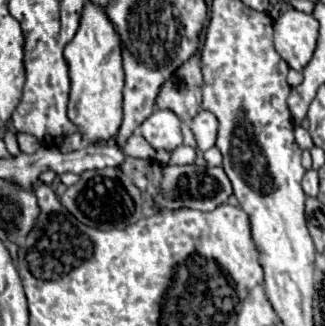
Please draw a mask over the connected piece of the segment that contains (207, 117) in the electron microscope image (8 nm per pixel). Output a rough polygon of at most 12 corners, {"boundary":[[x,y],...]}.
{"boundary":[[200,110],[190,124],[198,150],[216,144],[218,120]]}

